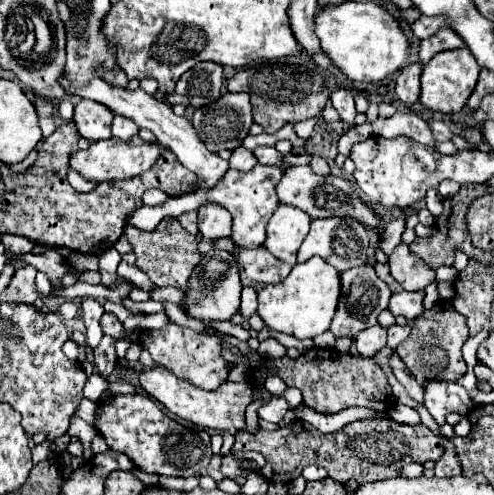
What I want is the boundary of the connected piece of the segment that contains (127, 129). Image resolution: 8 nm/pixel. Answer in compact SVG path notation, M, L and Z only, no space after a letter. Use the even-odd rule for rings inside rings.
M115 116L111 128L113 128L113 136L117 136L117 138L121 138L121 140L133 138L133 136L137 136L137 132L139 132L137 124L133 124L133 122L131 122L129 118L125 118L125 116Z

